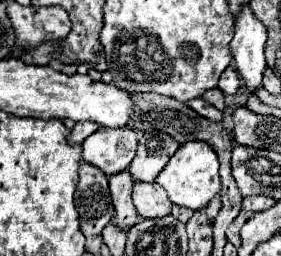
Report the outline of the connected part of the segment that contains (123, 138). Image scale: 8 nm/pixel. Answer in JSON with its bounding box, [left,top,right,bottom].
[82,127,138,175]

